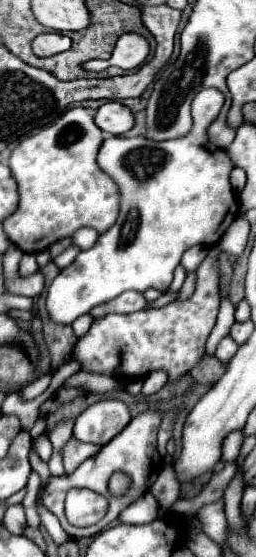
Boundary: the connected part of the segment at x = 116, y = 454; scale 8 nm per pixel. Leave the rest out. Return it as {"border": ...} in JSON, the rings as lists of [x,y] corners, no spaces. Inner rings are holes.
{"border":[[[158,411],[140,413],[138,417],[134,417],[134,419],[126,425],[126,429],[124,429],[122,433],[118,433],[110,443],[106,443],[106,445],[100,449],[98,457],[92,457],[90,461],[84,461],[69,477],[64,475],[50,478],[46,486],[46,495],[44,495],[44,489],[42,489],[40,503],[46,505],[46,509],[52,511],[52,513],[60,519],[64,531],[68,531],[74,539],[94,537],[94,535],[100,533],[108,523],[112,523],[130,503],[134,503],[134,501],[140,499],[144,493],[148,493],[148,489],[152,487],[152,483],[158,479],[158,475],[160,475],[160,471],[162,471],[162,457],[160,457],[160,453],[158,453],[158,449],[156,449],[156,433],[158,433],[160,421],[162,421],[162,415],[160,415]],[[116,471],[128,475],[128,479],[130,479],[128,491],[126,491],[124,495],[120,495],[120,497],[116,497],[116,495],[112,495],[112,493],[108,491],[108,479],[110,479],[112,473],[116,473]],[[76,487],[92,489],[94,493],[104,495],[104,497],[108,499],[108,503],[110,503],[110,509],[108,509],[106,517],[102,517],[96,525],[86,527],[86,529],[72,527],[72,525],[66,521],[66,517],[64,517],[64,499],[66,499],[66,493],[68,493],[70,489],[76,489]]]}

